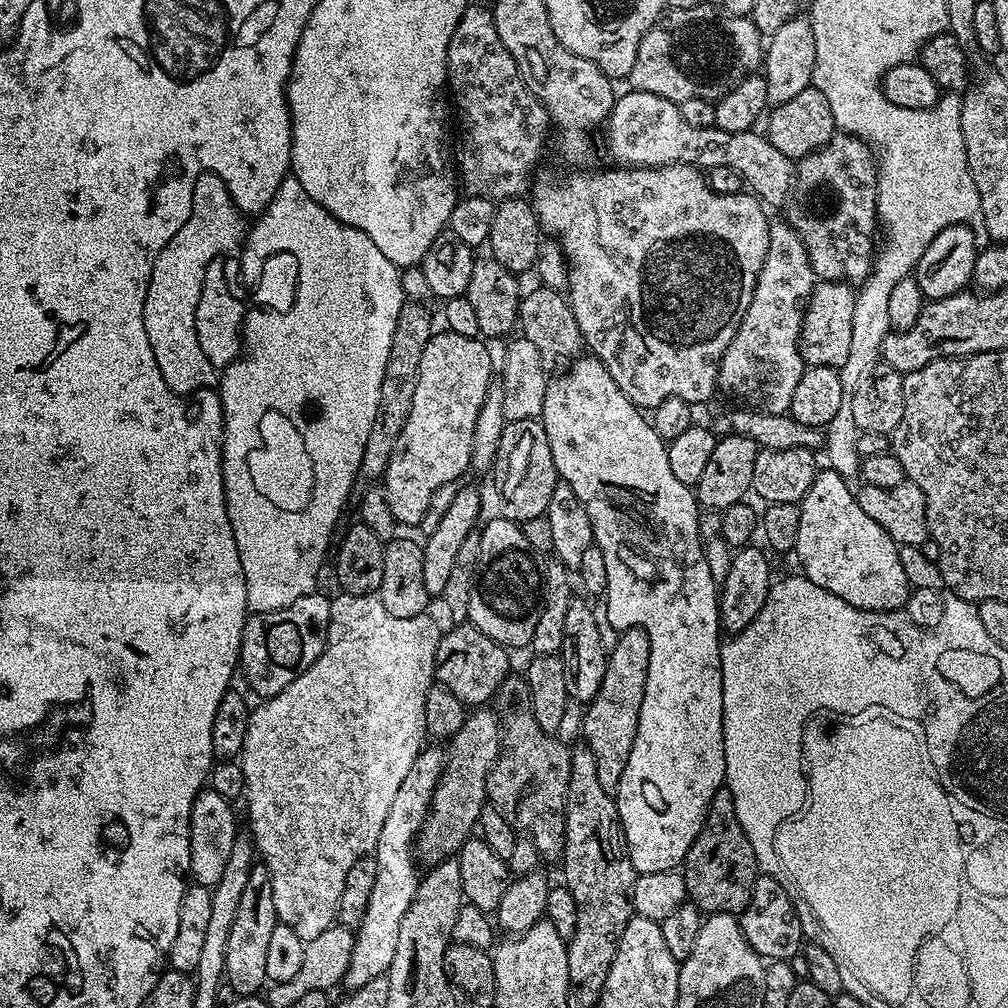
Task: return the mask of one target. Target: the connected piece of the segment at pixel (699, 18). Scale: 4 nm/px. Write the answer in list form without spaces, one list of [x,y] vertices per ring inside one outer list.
[[[701,2],[690,10],[667,9],[654,27],[646,32],[636,51],[632,73],[627,83],[637,92],[658,94],[680,105],[687,98],[706,97],[719,99],[727,90],[742,80],[750,71],[757,71],[763,65],[764,42],[759,30],[749,17],[730,15],[723,9]]]

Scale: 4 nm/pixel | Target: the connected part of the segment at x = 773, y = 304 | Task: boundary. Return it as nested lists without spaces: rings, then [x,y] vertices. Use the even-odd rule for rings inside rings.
[[[769,223],[766,258],[750,306],[720,359],[718,388],[721,393],[758,412],[788,412],[798,378],[802,378],[806,367],[800,353],[800,327],[804,321],[804,305],[817,280],[806,246],[791,224]]]

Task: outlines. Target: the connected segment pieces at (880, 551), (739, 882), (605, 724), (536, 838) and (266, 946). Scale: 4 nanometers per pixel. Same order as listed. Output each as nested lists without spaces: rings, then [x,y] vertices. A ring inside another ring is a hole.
[[[831,470],[817,471],[810,490],[800,501],[801,521],[798,522],[797,542],[795,544],[794,556],[800,559],[803,575],[807,576],[814,586],[822,586],[822,590],[830,590],[830,594],[838,594],[842,602],[850,602],[858,610],[867,612],[898,612],[905,606],[910,589],[908,579],[902,570],[900,561],[900,549],[874,522],[874,518],[866,515],[866,510],[858,506],[856,493],[850,487],[849,481],[837,472]]]
[[[726,786],[719,788],[708,803],[704,825],[698,838],[694,838],[694,846],[690,846],[686,854],[682,871],[688,900],[695,904],[701,913],[739,914],[746,910],[750,894],[754,890],[758,865],[754,846],[750,846],[750,838],[746,838],[746,830],[742,830],[742,822],[738,822],[734,798]]]
[[[626,628],[620,632],[614,650],[608,654],[606,662],[606,678],[602,678],[602,686],[598,686],[598,694],[589,700],[584,713],[582,740],[594,754],[594,762],[598,766],[598,782],[602,782],[602,790],[615,793],[618,782],[622,782],[622,770],[626,770],[626,762],[630,758],[630,750],[634,750],[634,738],[638,734],[638,714],[642,714],[642,698],[646,694],[646,674],[650,670],[650,638],[644,628]]]
[[[509,675],[497,689],[494,697],[494,711],[500,721],[500,753],[486,778],[488,791],[487,803],[494,805],[515,828],[517,833],[529,836],[534,846],[545,861],[559,861],[564,854],[564,811],[566,810],[566,794],[570,786],[570,758],[572,757],[569,745],[562,743],[553,733],[543,732],[538,726],[538,718],[534,718],[534,710],[530,702],[528,681],[523,675]]]
[[[262,862],[253,863],[252,873],[250,878],[246,878],[242,898],[238,901],[238,914],[234,914],[234,926],[230,926],[230,938],[226,942],[224,975],[227,987],[229,984],[236,996],[254,996],[265,987],[268,980],[266,953],[270,950],[270,934],[277,922],[274,886],[270,886],[268,868]]]

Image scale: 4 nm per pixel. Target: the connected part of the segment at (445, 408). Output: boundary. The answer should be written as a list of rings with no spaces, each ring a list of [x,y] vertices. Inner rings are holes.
[[[447,330],[437,331],[430,338],[430,342],[426,342],[426,350],[422,353],[422,362],[418,366],[418,386],[414,386],[414,402],[410,402],[410,418],[406,418],[406,426],[402,426],[402,434],[394,446],[394,454],[390,454],[390,462],[382,477],[382,487],[386,494],[386,502],[390,506],[390,514],[394,514],[394,518],[402,526],[419,525],[422,514],[426,514],[426,506],[430,506],[430,497],[433,496],[434,490],[438,490],[438,486],[443,484],[456,484],[459,481],[459,476],[464,471],[466,473],[469,471],[470,450],[474,442],[474,422],[478,422],[478,410],[482,410],[482,402],[486,402],[486,390],[494,383],[492,356],[483,343],[487,344],[483,339],[475,336],[463,336]]]

